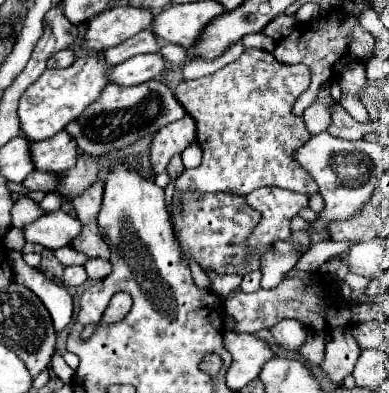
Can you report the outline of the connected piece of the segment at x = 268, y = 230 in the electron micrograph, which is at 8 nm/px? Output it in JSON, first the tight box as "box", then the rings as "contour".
{"box":[246,188,308,252],"contour":[[[258,188],[246,196],[246,202],[262,216],[260,224],[246,240],[246,246],[256,252],[262,246],[270,246],[278,238],[282,240],[288,236],[290,220],[300,212],[300,208],[308,206],[308,196],[300,196],[282,188]]]}

